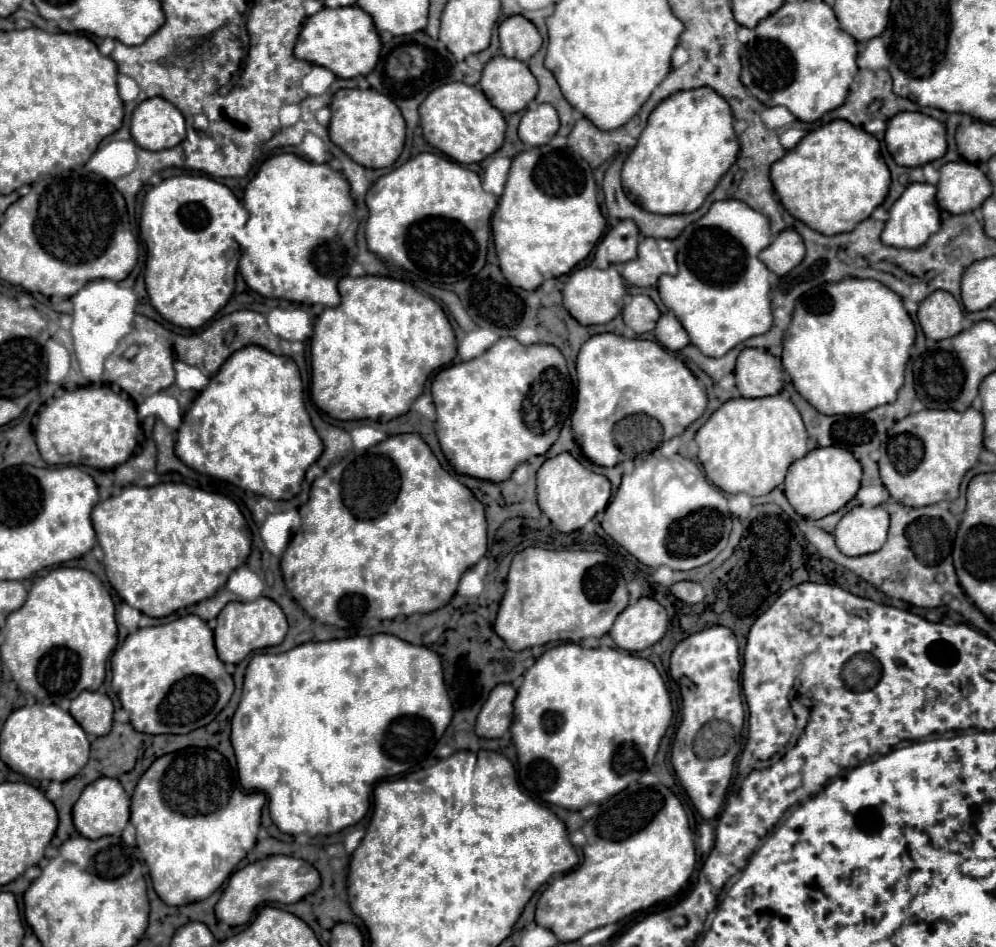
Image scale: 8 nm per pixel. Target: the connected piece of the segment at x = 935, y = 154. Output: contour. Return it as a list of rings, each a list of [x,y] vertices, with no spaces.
[[[901,112],[887,122],[885,144],[899,166],[925,166],[947,152],[945,126],[921,112]]]

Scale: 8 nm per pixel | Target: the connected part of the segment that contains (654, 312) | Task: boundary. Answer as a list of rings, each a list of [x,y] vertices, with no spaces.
[[[629,296],[623,308],[623,322],[635,332],[645,334],[655,328],[659,320],[659,308],[649,296]]]

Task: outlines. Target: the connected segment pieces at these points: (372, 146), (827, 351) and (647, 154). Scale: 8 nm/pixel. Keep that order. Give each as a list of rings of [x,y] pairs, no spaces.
[[[373,88],[339,90],[329,108],[333,114],[329,136],[345,154],[351,156],[351,160],[365,168],[389,168],[395,164],[405,144],[405,118],[391,98]]]
[[[845,278],[813,288],[797,300],[784,336],[783,368],[791,376],[795,390],[821,414],[865,414],[877,406],[895,402],[903,386],[903,372],[913,342],[913,320],[893,290],[877,280]]]
[[[711,88],[675,92],[649,116],[637,146],[623,164],[627,198],[653,214],[689,214],[701,208],[739,152],[729,104]]]

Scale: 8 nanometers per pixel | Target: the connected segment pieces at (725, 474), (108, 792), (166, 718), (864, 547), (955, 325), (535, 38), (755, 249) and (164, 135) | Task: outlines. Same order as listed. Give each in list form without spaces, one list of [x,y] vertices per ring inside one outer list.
[[[781,394],[727,400],[697,430],[695,442],[699,446],[697,458],[703,464],[707,478],[727,494],[769,494],[783,484],[787,468],[809,452],[801,414],[795,404]]]
[[[99,778],[93,784],[85,786],[79,800],[73,806],[73,824],[81,836],[97,840],[101,836],[121,836],[123,828],[129,822],[129,798],[115,778]]]
[[[193,614],[129,634],[123,646],[117,648],[111,656],[111,672],[113,690],[119,696],[123,710],[131,718],[131,726],[137,732],[145,734],[187,734],[191,730],[207,726],[227,706],[233,694],[233,678],[215,652],[213,632],[199,616]]]
[[[855,506],[839,520],[833,536],[837,548],[845,556],[863,556],[877,552],[885,544],[887,528],[889,514],[885,508]]]
[[[935,290],[919,304],[917,320],[931,340],[945,340],[963,330],[961,306],[945,290]]]
[[[509,16],[499,26],[501,54],[527,62],[543,44],[539,30],[525,16]]]
[[[723,200],[723,202],[715,202],[709,212],[693,222],[691,226],[687,226],[677,238],[675,238],[675,244],[679,248],[677,252],[677,264],[679,264],[679,272],[677,276],[661,276],[659,278],[659,294],[661,294],[661,300],[663,304],[679,318],[679,322],[683,324],[683,328],[687,328],[687,334],[691,338],[691,344],[697,346],[705,356],[711,356],[711,358],[719,358],[719,356],[725,356],[731,348],[735,348],[739,342],[745,342],[747,338],[753,338],[753,336],[759,336],[759,334],[765,334],[769,328],[771,328],[771,322],[773,322],[773,316],[771,316],[771,302],[769,302],[769,270],[767,266],[759,260],[759,252],[763,248],[767,248],[771,244],[771,234],[769,234],[769,220],[755,212],[753,208],[749,208],[745,202],[739,202],[739,200]]]
[[[149,98],[131,116],[131,136],[145,150],[173,148],[185,140],[185,118],[165,98]]]

